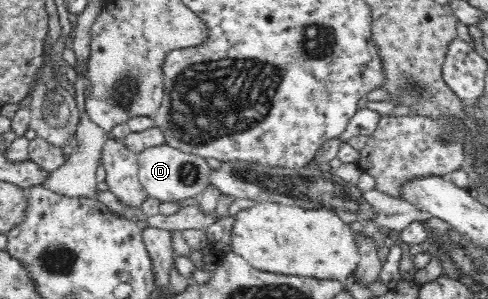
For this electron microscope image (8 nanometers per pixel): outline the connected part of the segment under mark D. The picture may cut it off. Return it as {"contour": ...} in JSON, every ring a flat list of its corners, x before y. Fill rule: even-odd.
{"contour":[[166,143,137,153,137,161,139,180,144,191,148,193,149,197,156,198,160,202,176,203,196,197,213,180,212,171,205,158,182,152]]}

